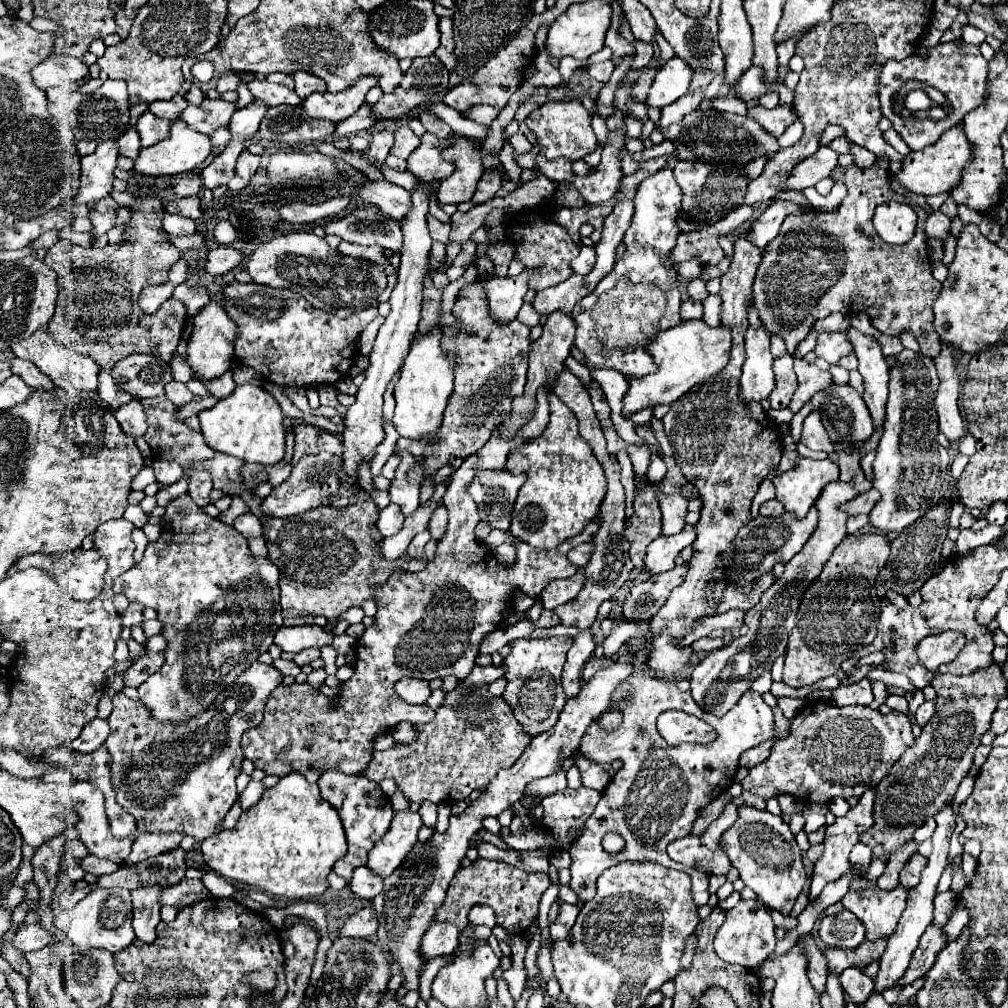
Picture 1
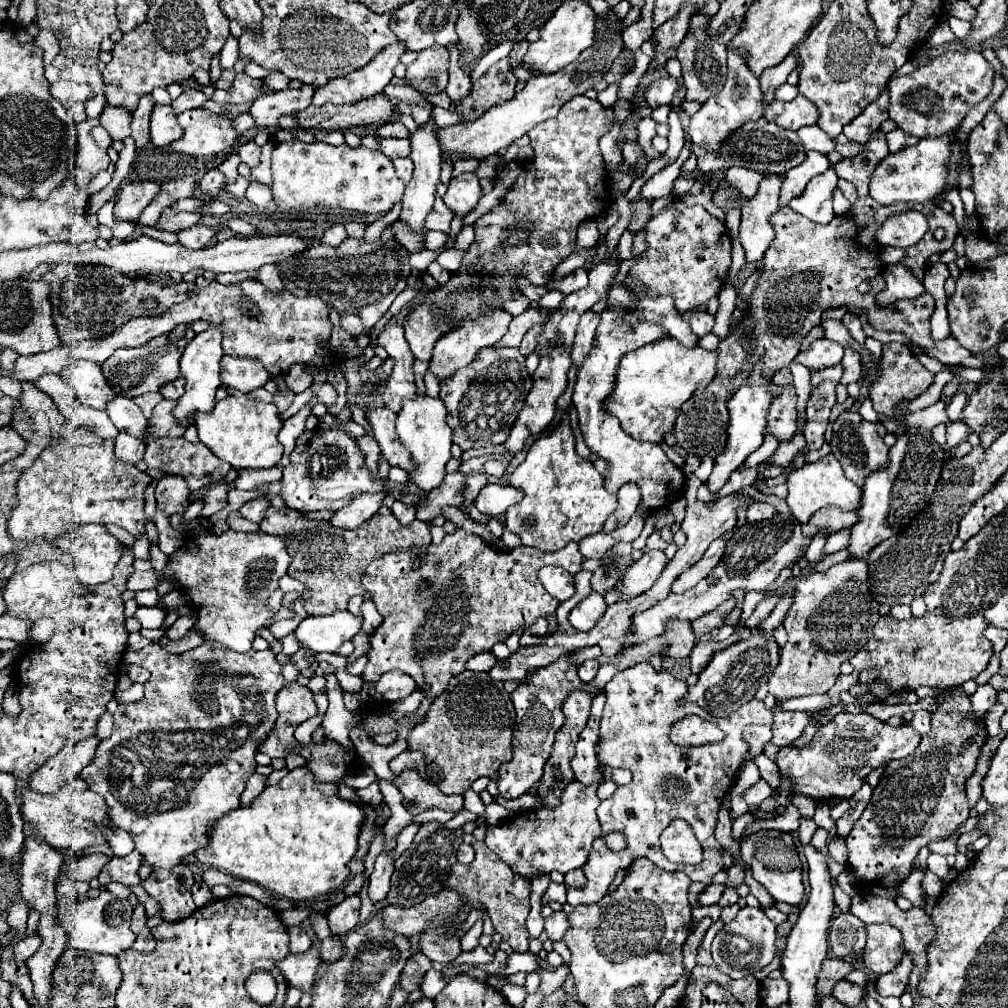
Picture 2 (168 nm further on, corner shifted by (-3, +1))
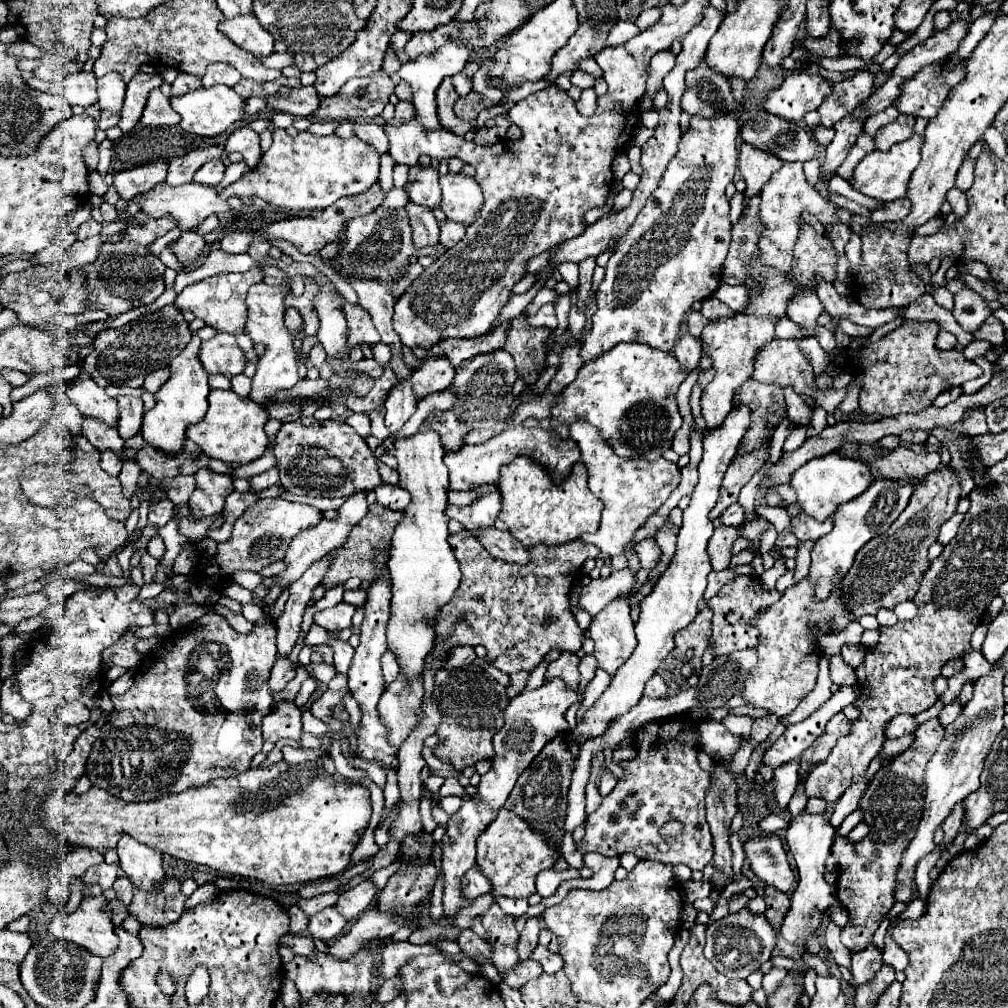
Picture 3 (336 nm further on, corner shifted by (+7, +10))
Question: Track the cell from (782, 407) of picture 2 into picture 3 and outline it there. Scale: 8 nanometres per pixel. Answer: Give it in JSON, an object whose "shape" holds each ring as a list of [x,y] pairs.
{"shape":[[[769,448],[759,450],[759,454],[747,454],[747,458],[735,458],[731,462],[731,466],[727,468],[727,474],[723,478],[723,486],[719,492],[719,500],[715,504],[715,508],[709,512],[709,520],[713,522],[715,518],[719,518],[719,514],[737,502],[739,490],[751,480],[751,476],[765,464],[767,460],[767,452]]]}

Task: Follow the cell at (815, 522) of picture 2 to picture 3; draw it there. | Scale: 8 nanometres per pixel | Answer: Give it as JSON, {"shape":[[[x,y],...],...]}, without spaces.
{"shape":[[[809,516],[809,518],[805,520],[805,526],[807,526],[807,534],[795,534],[799,542],[807,542],[807,540],[819,540],[821,536],[825,536],[825,534],[831,530],[833,520],[831,520],[831,518],[827,518],[827,522],[817,522],[815,518],[811,518],[811,516]]]}

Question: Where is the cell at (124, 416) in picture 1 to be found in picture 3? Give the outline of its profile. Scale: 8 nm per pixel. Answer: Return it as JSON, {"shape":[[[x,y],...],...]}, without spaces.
{"shape":[[[105,450],[105,452],[101,454],[99,466],[101,466],[109,476],[119,476],[119,472],[121,472],[121,462],[119,462],[119,458],[115,458],[115,452],[113,452],[113,450]]]}

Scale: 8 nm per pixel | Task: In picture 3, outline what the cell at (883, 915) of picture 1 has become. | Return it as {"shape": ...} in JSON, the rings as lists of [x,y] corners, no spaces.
{"shape":[[[869,944],[865,950],[853,954],[853,964],[851,964],[851,986],[857,988],[861,984],[871,982],[875,972],[881,968],[881,950],[877,950],[873,944]]]}

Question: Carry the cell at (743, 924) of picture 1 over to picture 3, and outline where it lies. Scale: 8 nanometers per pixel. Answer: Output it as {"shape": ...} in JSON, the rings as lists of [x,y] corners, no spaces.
{"shape":[[[743,908],[737,914],[729,914],[707,928],[705,958],[717,968],[719,974],[727,978],[747,978],[771,958],[771,950],[775,948],[775,944],[775,930],[767,922],[767,918],[763,914],[751,914]]]}

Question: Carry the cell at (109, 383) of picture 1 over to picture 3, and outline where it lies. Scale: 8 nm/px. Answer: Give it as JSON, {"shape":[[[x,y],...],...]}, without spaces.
{"shape":[[[119,396],[119,434],[123,440],[133,438],[141,432],[141,420],[143,420],[143,400],[135,396]]]}

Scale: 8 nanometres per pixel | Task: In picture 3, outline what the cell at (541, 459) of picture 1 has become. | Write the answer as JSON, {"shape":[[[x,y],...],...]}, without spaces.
{"shape":[[[517,458],[511,464],[505,464],[499,478],[501,494],[501,514],[499,518],[507,524],[511,536],[523,546],[557,546],[577,540],[585,532],[595,532],[599,528],[599,518],[603,502],[591,494],[587,486],[587,468],[577,462],[571,476],[563,484],[555,484],[551,476],[531,458]]]}

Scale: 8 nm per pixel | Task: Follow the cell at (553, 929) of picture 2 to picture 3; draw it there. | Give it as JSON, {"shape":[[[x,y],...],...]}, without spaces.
{"shape":[[[529,918],[525,928],[519,934],[519,942],[517,942],[517,954],[519,960],[529,960],[535,946],[537,946],[537,934],[539,934],[539,920],[537,918]]]}

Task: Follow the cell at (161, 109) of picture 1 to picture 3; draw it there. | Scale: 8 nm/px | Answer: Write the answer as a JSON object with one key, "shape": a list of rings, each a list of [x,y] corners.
{"shape":[[[181,72],[181,74],[175,78],[175,82],[171,84],[171,94],[173,94],[173,96],[181,96],[181,94],[187,94],[187,92],[191,92],[191,90],[195,90],[195,88],[201,88],[201,78],[195,76],[195,74],[185,74],[185,72]]]}

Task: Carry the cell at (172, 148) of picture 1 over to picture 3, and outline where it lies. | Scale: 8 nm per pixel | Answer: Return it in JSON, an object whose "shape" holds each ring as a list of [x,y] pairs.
{"shape":[[[211,86],[211,88],[199,88],[189,94],[171,98],[171,106],[175,112],[181,114],[181,128],[185,132],[197,134],[197,136],[217,136],[223,134],[231,124],[241,120],[245,116],[245,104],[247,100],[241,98],[233,88],[229,86]]]}

